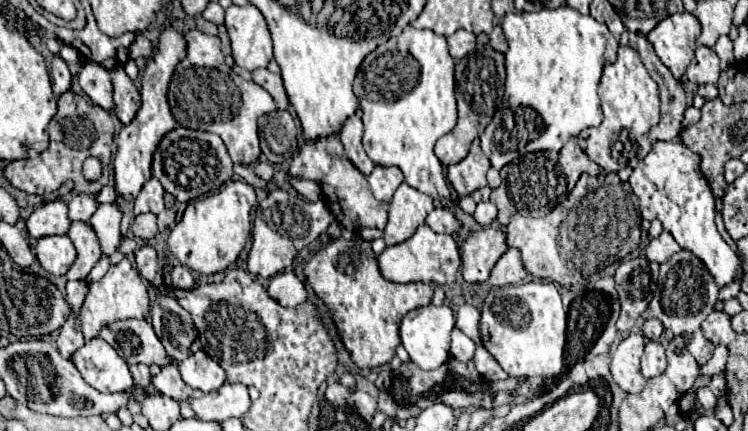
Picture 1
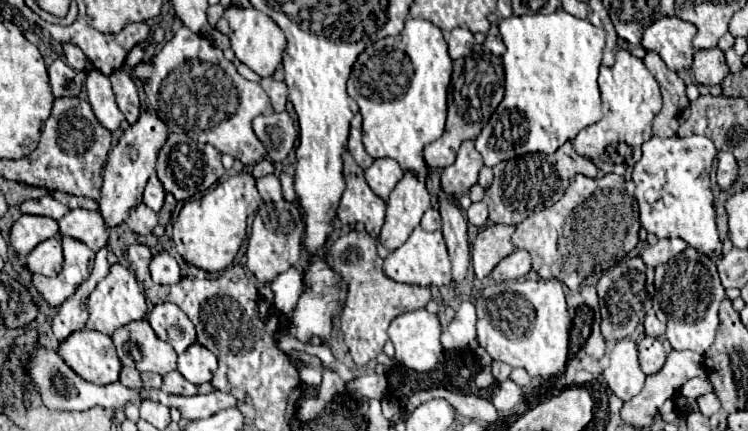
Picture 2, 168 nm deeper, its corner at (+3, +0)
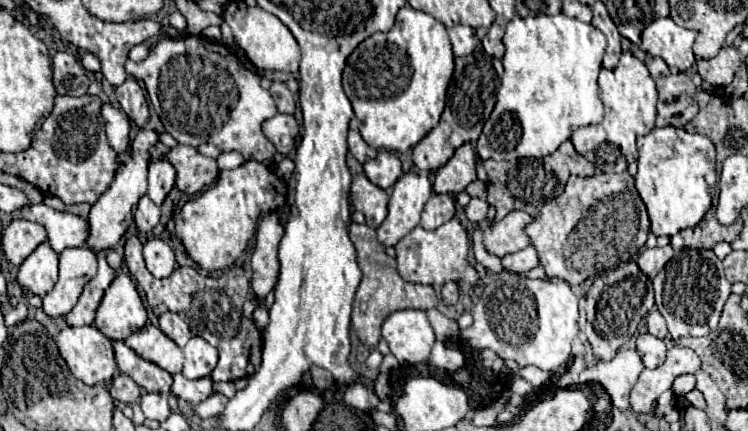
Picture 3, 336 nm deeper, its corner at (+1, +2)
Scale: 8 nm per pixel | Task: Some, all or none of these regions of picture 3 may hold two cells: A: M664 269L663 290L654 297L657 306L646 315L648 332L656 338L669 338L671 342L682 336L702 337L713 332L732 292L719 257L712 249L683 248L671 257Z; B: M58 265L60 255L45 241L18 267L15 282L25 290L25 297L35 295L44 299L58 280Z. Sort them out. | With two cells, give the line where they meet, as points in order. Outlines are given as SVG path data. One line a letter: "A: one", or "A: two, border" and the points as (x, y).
A: two, border (657, 307), (665, 320), (669, 337)
B: one

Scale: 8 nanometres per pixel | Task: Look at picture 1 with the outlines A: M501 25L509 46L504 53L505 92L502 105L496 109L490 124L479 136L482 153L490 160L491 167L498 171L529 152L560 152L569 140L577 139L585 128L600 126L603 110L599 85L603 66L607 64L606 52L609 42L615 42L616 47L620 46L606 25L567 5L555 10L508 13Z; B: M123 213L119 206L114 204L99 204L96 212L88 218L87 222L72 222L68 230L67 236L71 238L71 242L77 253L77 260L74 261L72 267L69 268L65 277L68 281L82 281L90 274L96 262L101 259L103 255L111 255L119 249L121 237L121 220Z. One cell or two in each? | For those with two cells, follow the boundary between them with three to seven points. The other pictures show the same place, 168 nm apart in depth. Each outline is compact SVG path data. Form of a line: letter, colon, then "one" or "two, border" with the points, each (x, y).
A: one
B: two, border (87, 222), (94, 232), (103, 254)

